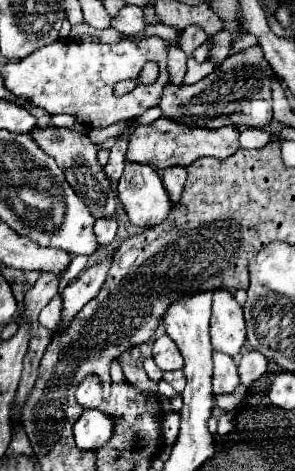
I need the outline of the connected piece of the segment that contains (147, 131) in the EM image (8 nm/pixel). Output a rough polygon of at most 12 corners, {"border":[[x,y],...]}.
{"border":[[164,116],[139,126],[127,160],[189,166],[227,158],[239,132],[177,126]]}

